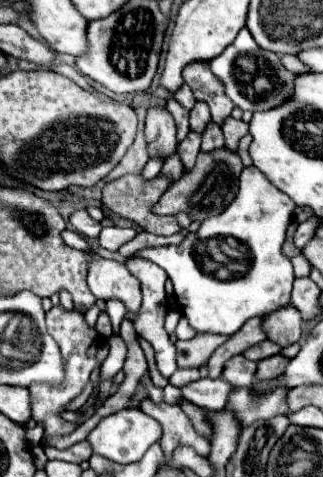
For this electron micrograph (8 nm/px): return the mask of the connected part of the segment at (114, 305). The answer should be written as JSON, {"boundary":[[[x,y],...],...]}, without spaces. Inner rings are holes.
{"boundary":[[[118,299],[105,300],[105,304],[107,304],[107,314],[109,315],[113,326],[113,334],[118,335],[119,326],[127,312],[127,309]]]}

